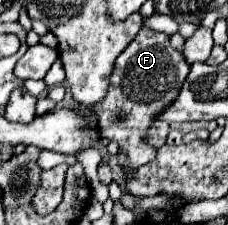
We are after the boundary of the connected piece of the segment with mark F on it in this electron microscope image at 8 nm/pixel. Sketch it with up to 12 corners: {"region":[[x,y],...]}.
{"region":[[142,27],[120,53],[94,107],[102,137],[138,169],[142,141],[180,93],[188,61]]}

